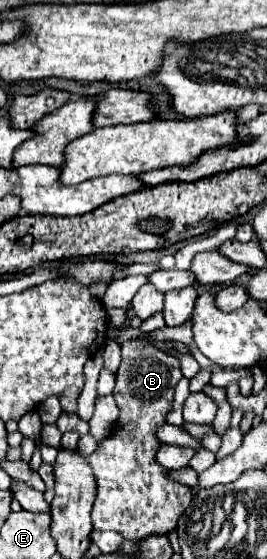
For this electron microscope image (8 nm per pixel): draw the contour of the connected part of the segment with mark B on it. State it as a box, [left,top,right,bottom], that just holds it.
[88,340,192,542]

